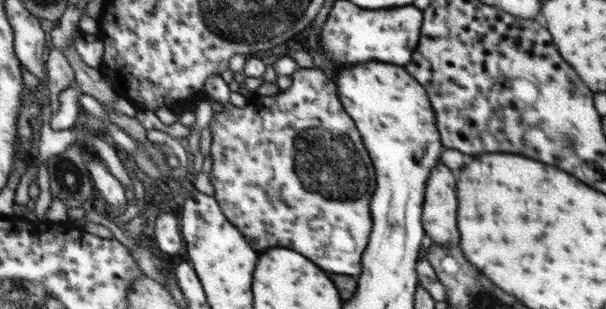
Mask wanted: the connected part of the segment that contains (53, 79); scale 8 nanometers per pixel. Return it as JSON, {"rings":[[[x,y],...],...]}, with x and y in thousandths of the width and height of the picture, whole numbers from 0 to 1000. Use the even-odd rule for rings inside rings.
{"rings":[[[79,159],[74,201],[78,207],[83,346],[86,369],[92,369],[99,343],[97,301],[124,272],[122,227],[107,175],[94,159]]]}

